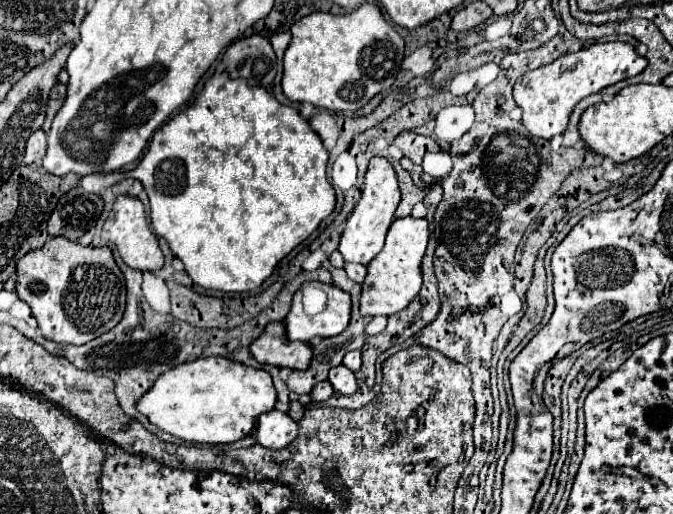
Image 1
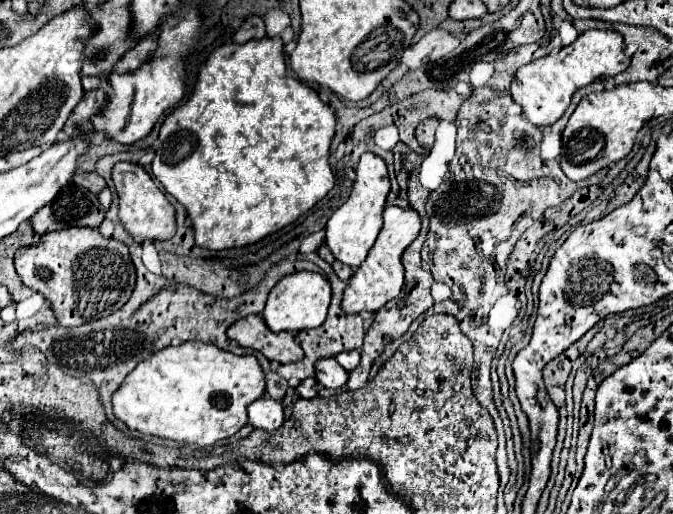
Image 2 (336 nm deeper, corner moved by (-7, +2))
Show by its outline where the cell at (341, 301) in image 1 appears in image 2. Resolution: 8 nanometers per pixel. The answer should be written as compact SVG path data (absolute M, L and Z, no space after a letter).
M294 272L290 276L284 276L270 292L266 308L262 312L262 318L266 320L268 328L272 332L300 332L306 328L318 328L324 324L328 316L328 306L332 300L330 284L324 276L316 272Z

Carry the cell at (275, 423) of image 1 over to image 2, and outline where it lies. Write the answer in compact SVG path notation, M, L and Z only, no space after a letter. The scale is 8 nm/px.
M260 398L248 406L248 418L254 428L272 432L284 424L284 410L280 402L272 398Z

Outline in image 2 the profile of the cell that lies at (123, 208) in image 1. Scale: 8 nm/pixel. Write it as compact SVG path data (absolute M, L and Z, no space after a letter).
M118 162L112 170L112 180L120 200L118 218L136 242L140 244L144 240L164 242L176 234L176 218L174 218L172 204L166 200L166 196L160 192L160 188L154 184L154 180L146 174L146 170L140 164Z

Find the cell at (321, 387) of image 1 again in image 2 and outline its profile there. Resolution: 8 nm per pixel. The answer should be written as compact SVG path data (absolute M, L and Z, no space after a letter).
M308 378L308 380L300 382L300 386L296 388L296 392L302 398L316 398L316 394L318 394L318 382L314 378Z

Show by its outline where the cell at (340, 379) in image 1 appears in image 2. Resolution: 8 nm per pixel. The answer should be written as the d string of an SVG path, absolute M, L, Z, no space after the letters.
M324 358L316 362L316 380L324 388L336 390L348 382L348 372L334 358Z

